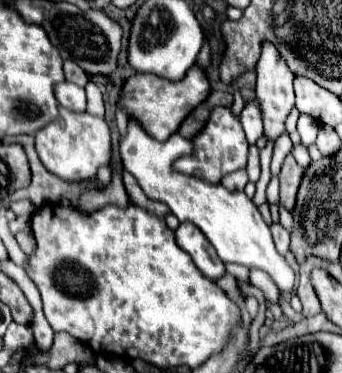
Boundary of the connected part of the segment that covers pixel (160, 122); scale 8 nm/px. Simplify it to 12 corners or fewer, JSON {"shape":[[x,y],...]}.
{"shape":[[201,67],[179,81],[137,73],[121,101],[157,141],[211,93]]}

